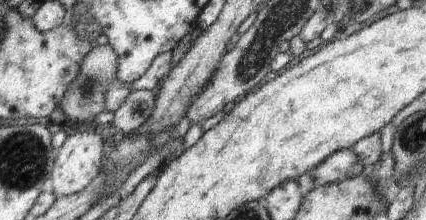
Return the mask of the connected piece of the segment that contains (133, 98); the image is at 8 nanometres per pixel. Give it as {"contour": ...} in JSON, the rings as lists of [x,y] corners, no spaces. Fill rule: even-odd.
{"contour":[[[132,90],[115,111],[113,125],[120,132],[132,133],[146,124],[154,109],[154,91]]]}

